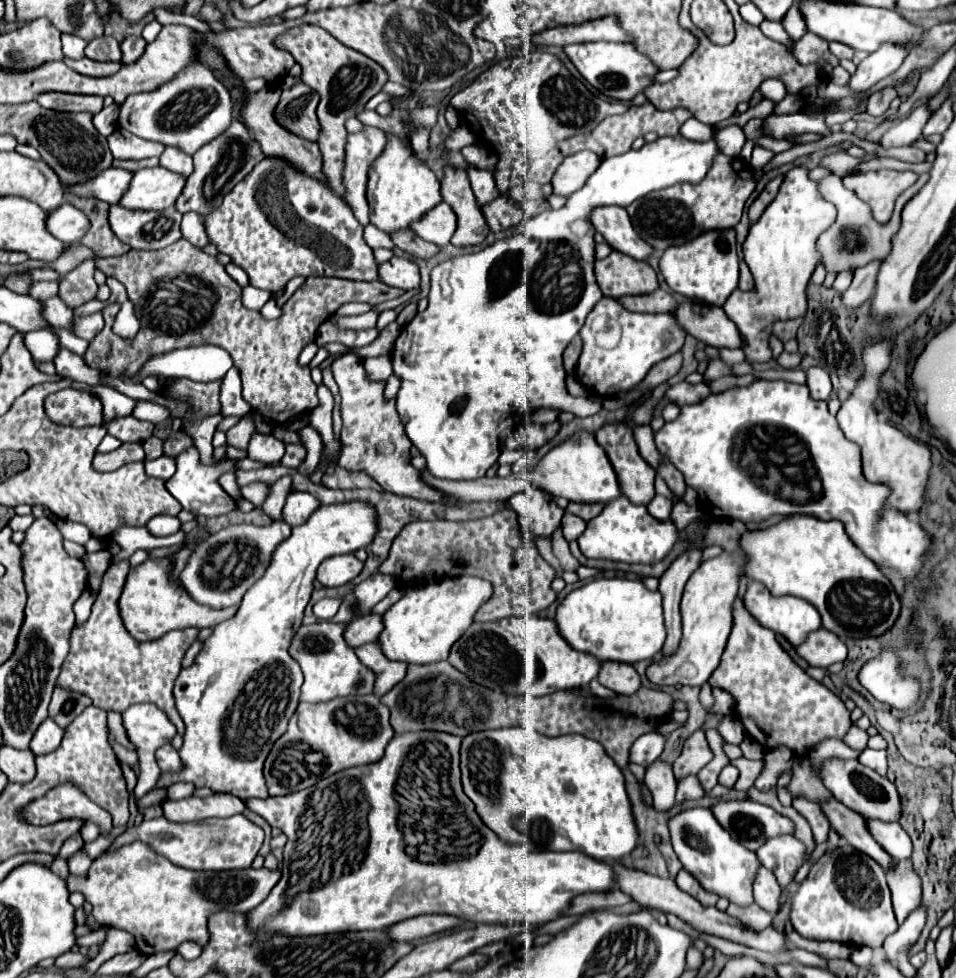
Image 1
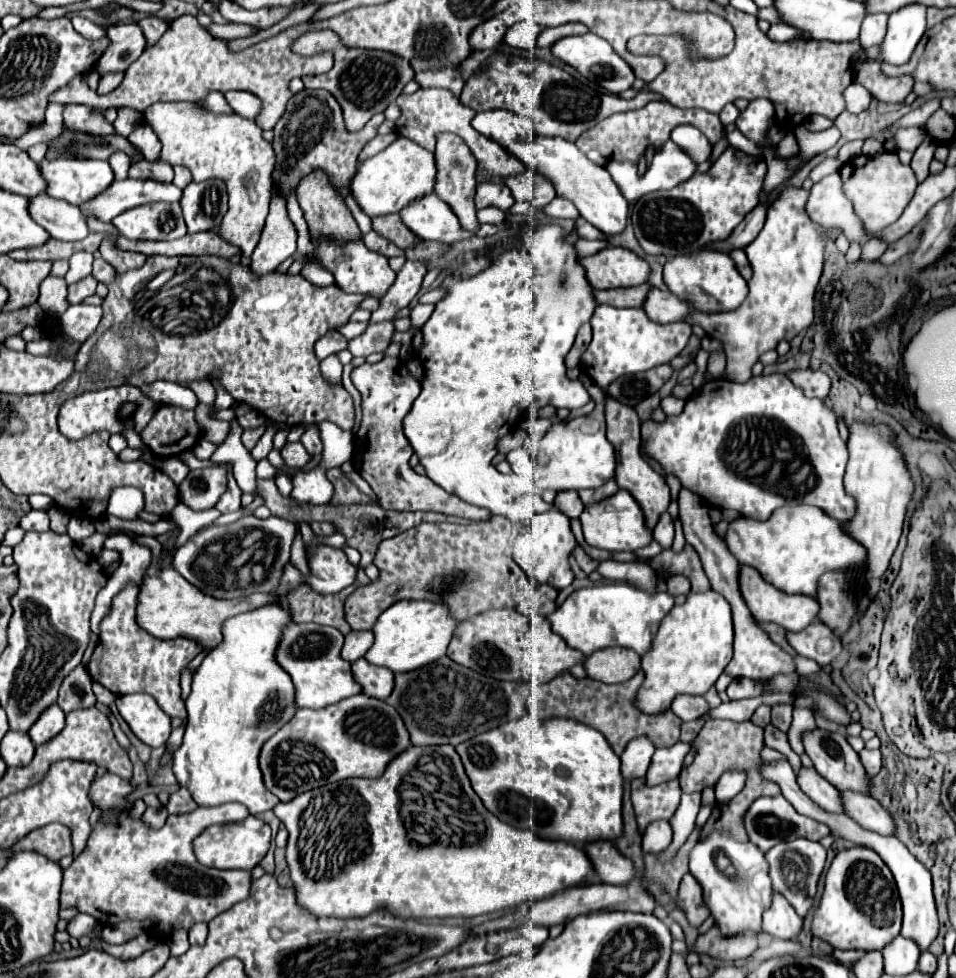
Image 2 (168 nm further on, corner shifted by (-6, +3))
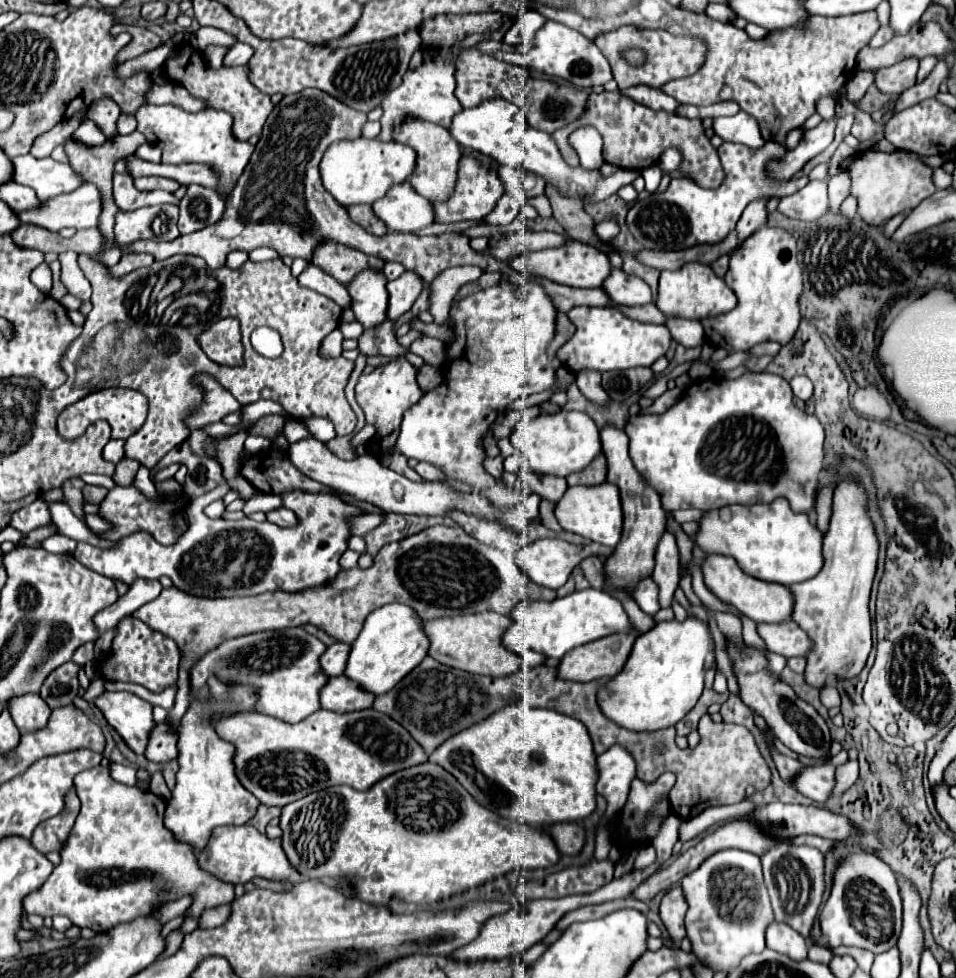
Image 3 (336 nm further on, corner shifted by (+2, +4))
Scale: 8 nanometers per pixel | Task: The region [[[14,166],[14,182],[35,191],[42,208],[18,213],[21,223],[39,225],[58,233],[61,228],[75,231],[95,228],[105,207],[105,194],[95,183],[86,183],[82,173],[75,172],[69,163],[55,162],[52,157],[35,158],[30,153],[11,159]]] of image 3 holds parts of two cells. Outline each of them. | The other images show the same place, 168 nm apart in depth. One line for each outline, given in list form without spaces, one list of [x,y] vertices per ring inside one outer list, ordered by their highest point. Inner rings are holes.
[[[30,153],[11,159],[14,182],[35,191],[39,201],[74,192],[86,184],[86,177],[75,172],[69,163],[55,162],[52,157],[35,158]]]
[[[95,183],[83,184],[74,192],[42,202],[36,211],[18,213],[21,223],[39,225],[58,233],[61,228],[75,231],[95,228],[105,207],[105,194]]]

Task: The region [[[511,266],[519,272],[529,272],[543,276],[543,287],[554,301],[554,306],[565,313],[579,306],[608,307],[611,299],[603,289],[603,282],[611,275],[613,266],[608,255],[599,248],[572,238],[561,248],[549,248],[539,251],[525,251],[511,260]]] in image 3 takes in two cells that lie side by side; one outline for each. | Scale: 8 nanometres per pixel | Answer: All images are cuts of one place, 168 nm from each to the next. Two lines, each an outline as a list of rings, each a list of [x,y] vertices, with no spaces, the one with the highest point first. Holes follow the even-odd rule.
[[[569,238],[568,244],[561,246],[561,248],[525,251],[521,256],[516,256],[511,260],[511,266],[519,272],[529,272],[529,274],[535,274],[535,276],[543,276],[543,278],[559,284],[588,289],[602,287],[603,282],[611,275],[613,270],[611,261],[605,252],[572,238]]]
[[[543,280],[543,287],[549,294],[551,301],[554,301],[554,306],[565,313],[579,306],[608,307],[612,302],[606,289],[602,287],[592,289],[573,287],[551,280]]]

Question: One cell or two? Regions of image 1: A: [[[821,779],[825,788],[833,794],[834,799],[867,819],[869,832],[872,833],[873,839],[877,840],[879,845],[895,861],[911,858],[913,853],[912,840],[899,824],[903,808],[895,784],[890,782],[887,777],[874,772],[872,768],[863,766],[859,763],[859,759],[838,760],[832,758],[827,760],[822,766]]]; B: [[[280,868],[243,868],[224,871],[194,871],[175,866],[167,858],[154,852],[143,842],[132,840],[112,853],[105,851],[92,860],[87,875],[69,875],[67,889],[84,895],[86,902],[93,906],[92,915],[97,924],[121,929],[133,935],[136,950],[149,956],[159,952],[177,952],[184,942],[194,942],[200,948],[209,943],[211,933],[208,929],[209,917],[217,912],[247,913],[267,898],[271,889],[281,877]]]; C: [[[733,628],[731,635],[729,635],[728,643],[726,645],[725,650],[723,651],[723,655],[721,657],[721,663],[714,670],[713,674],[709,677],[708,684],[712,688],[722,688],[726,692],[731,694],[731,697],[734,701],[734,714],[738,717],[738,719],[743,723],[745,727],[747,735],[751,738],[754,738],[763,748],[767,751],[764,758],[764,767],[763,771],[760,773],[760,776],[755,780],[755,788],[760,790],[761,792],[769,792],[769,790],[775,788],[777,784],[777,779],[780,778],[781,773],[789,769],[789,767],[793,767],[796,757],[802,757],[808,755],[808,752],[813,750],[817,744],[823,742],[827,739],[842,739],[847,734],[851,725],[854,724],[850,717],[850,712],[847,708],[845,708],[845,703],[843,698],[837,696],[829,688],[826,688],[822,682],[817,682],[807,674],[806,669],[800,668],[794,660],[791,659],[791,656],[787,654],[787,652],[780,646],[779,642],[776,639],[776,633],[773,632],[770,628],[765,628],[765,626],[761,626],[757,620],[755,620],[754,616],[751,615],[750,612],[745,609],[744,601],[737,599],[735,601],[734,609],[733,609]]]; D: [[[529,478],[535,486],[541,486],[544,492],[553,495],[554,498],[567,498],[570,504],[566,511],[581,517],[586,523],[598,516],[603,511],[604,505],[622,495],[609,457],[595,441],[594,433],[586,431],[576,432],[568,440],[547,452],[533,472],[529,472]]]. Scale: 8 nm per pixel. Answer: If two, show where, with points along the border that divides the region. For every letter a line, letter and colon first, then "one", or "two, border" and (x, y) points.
A: two, border (867, 820), (880, 819), (882, 821), (896, 821), (898, 823)
B: one
C: two, border (767, 751), (784, 746), (788, 747), (796, 756)
D: two, border (570, 503), (574, 501), (604, 504)

